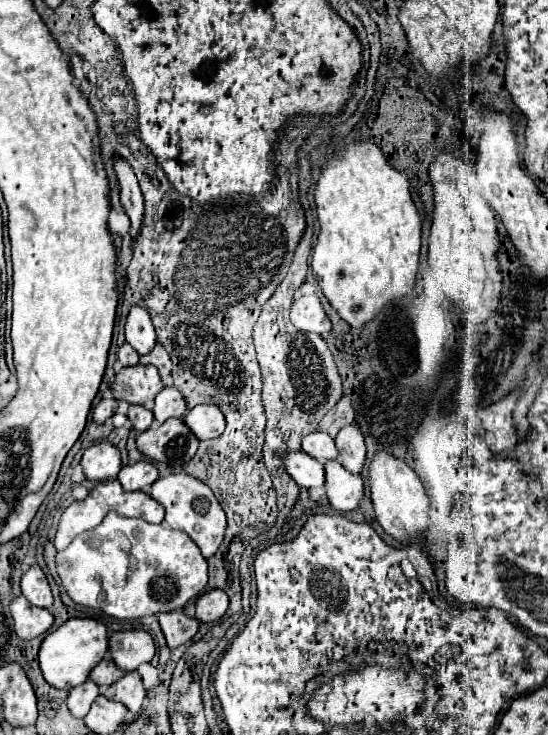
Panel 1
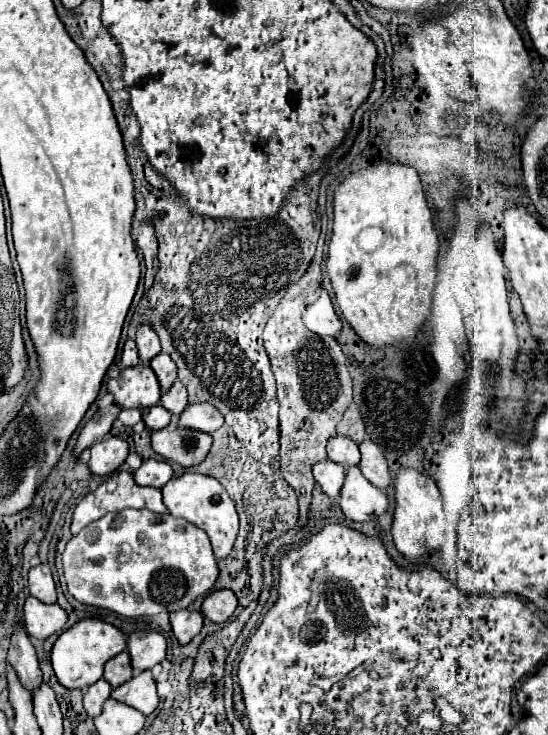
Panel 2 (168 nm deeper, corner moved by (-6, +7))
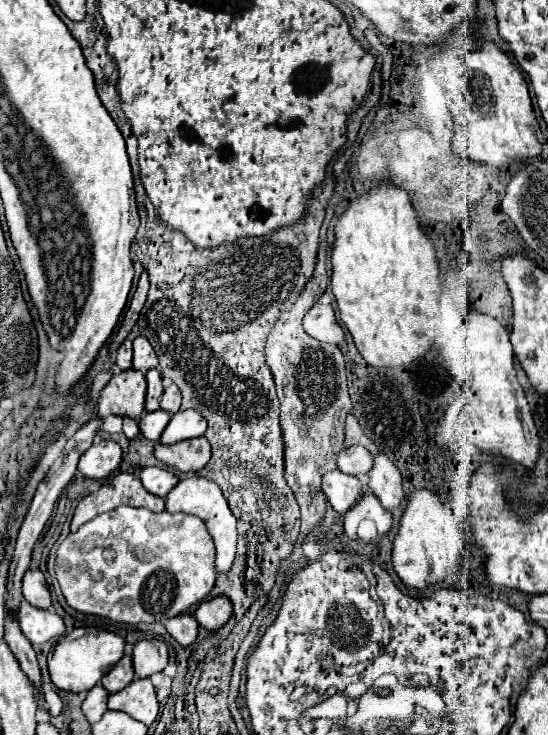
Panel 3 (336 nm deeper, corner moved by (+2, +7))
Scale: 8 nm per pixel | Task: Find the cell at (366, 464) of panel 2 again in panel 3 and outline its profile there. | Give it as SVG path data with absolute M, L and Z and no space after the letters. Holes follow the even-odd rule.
M386 454L374 456L374 468L368 472L368 488L386 510L396 510L404 500L402 474Z

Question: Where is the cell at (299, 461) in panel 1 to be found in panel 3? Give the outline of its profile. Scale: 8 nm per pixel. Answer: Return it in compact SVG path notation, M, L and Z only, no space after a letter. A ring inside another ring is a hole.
M332 470L324 476L322 490L338 514L346 514L364 494L368 494L368 486L364 482L340 470Z

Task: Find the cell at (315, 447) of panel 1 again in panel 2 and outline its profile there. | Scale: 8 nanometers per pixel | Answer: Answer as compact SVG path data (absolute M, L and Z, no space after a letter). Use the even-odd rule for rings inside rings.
M332 436L326 446L326 454L332 462L338 462L342 466L356 466L360 462L360 452L354 440L348 436Z

